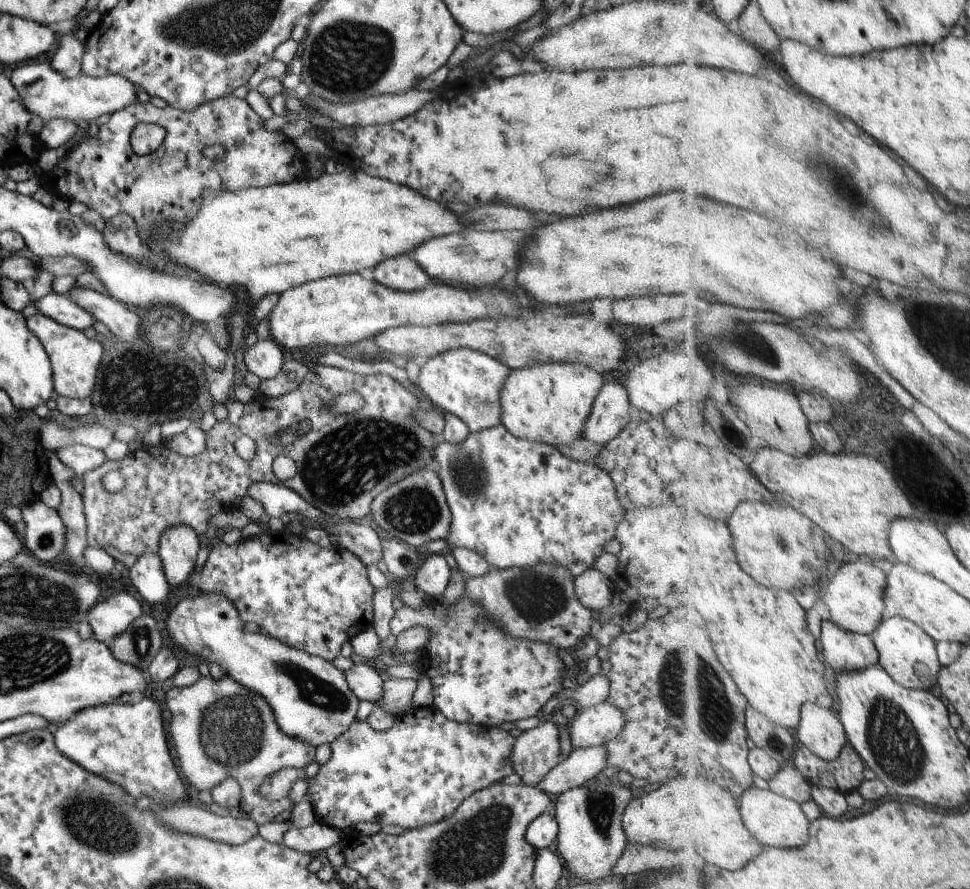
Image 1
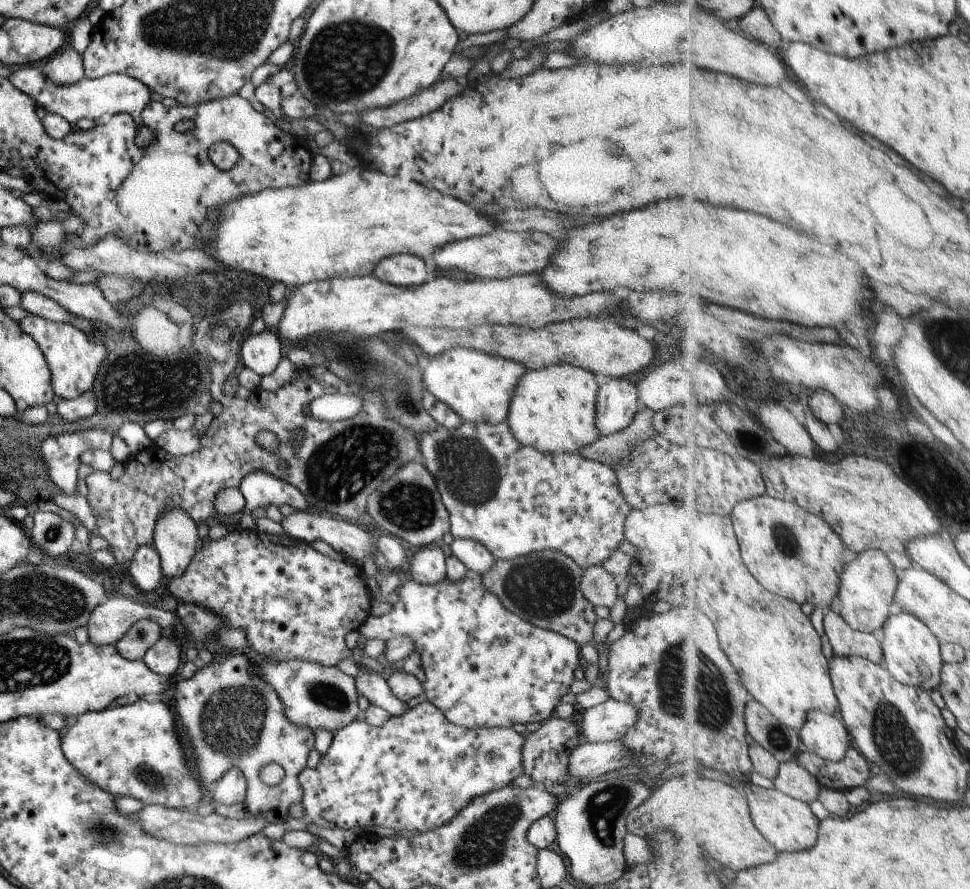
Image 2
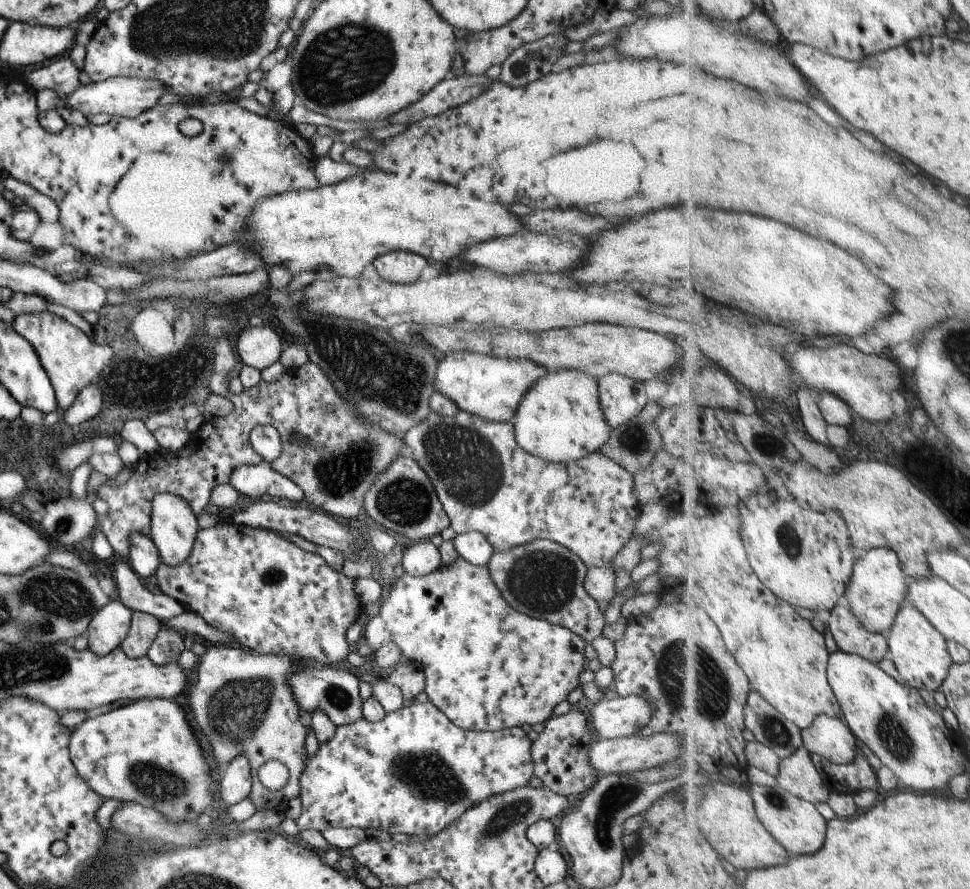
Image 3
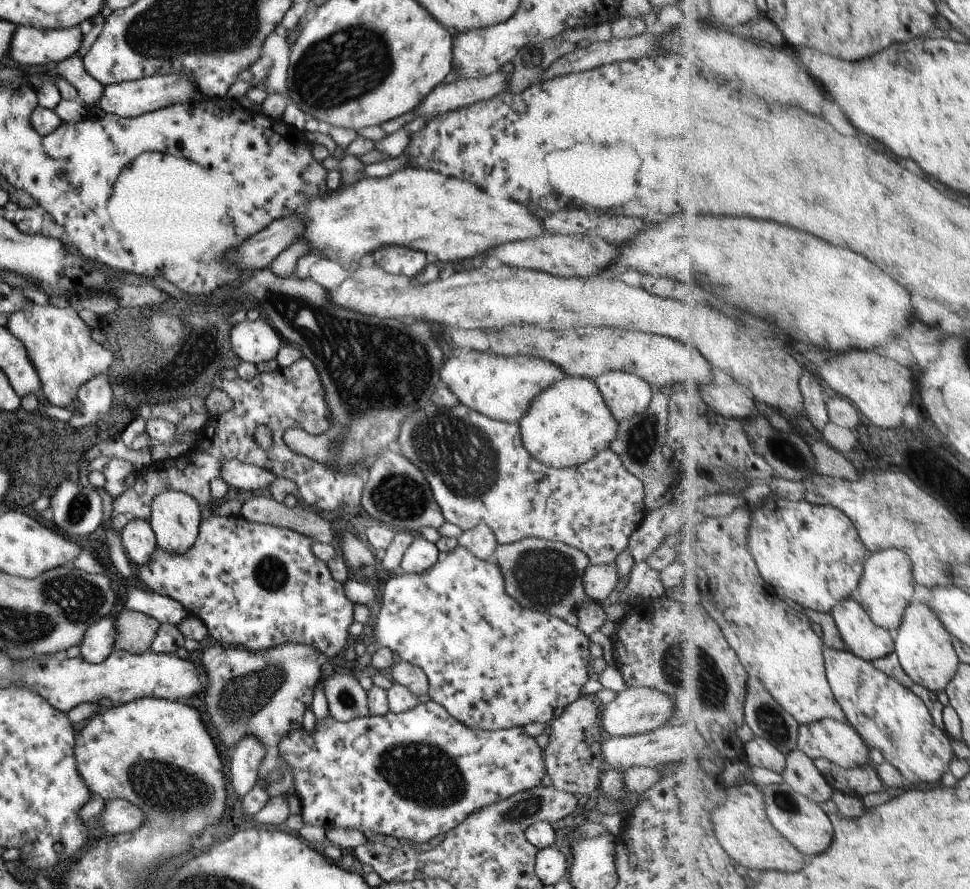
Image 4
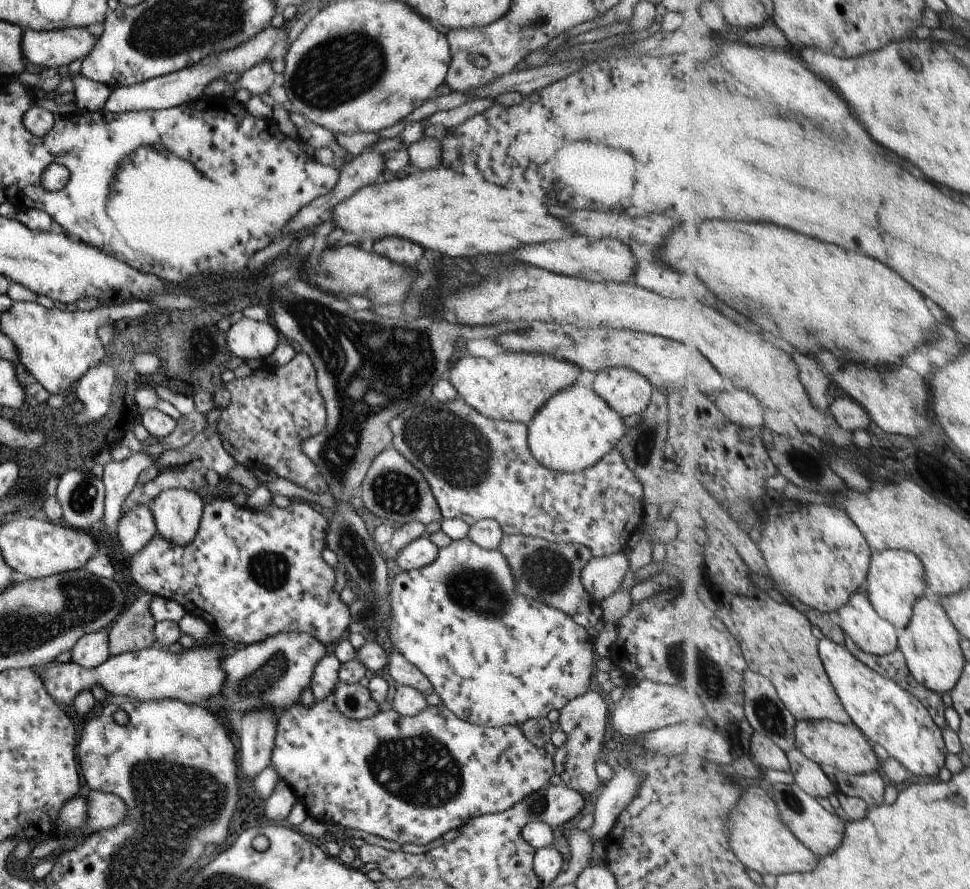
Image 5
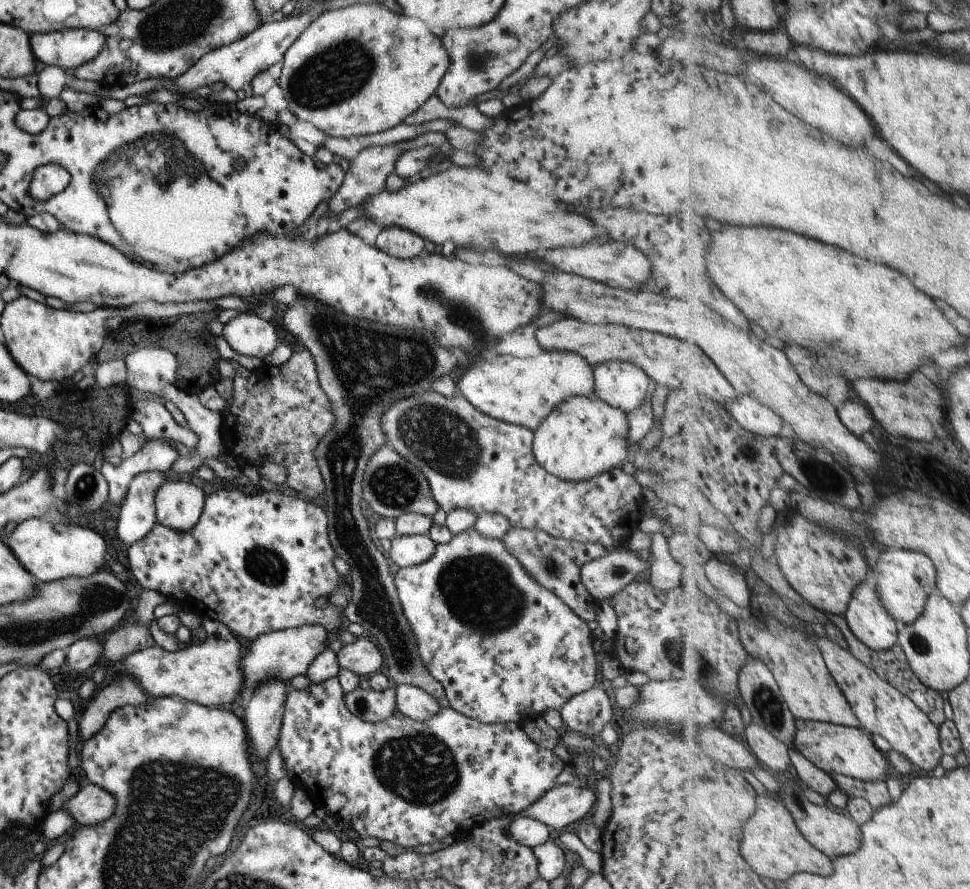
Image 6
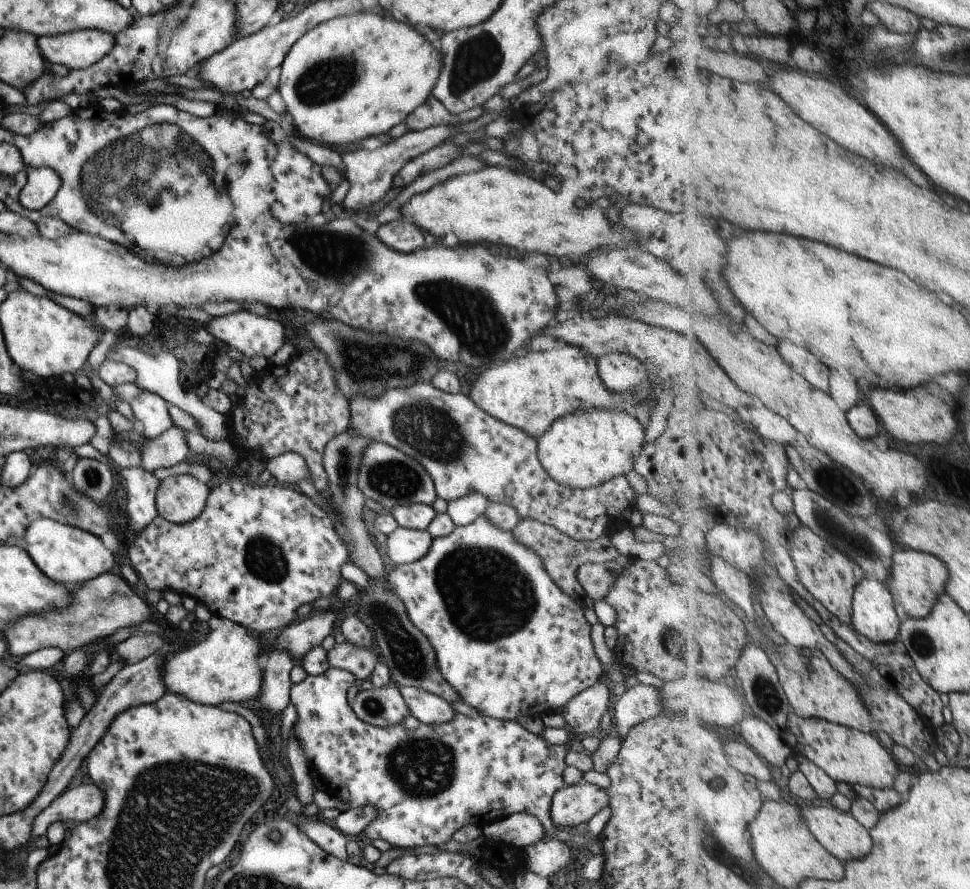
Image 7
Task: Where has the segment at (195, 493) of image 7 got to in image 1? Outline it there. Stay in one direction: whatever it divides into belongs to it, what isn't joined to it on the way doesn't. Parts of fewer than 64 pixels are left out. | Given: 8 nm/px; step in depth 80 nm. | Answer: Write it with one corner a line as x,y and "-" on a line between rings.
169,526
159,538
158,558
170,588
182,586
195,569
200,545
189,526

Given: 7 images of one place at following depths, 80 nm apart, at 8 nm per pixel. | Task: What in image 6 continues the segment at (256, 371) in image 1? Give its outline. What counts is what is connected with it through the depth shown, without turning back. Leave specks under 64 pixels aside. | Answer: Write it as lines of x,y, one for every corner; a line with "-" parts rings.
250,313
237,314
216,329
229,348
243,356
264,360
279,343
277,332
270,322

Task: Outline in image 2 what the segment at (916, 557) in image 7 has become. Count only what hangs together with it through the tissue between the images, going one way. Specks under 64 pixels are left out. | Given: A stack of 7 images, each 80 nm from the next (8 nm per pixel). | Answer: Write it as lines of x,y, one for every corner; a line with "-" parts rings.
867,550
845,566
841,574
841,586
837,598
840,600
839,614
853,628
863,633
879,634
885,622
890,618
889,606
895,600
897,592
897,574
889,556
881,550

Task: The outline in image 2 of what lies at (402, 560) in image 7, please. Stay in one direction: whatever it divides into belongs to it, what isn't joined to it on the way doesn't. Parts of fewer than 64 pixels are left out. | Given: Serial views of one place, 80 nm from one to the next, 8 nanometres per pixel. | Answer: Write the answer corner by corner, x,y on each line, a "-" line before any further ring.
438,544
419,548
412,555
406,571
411,575
413,582
429,586
441,582
446,577
445,556

